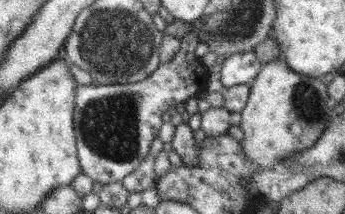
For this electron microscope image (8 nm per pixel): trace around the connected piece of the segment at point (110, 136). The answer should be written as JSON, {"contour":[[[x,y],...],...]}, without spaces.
{"contour":[[[195,32],[179,36],[180,50],[170,62],[160,63],[159,72],[151,73],[146,79],[139,82],[123,85],[81,85],[75,87],[75,108],[73,109],[73,128],[75,130],[76,149],[78,162],[82,173],[89,176],[95,183],[107,185],[121,183],[147,156],[151,143],[155,136],[159,135],[159,129],[164,122],[161,115],[169,110],[170,106],[177,106],[180,102],[186,102],[193,95],[201,96],[208,84],[208,69],[201,59],[195,56],[195,48],[199,44],[199,38]]]}

